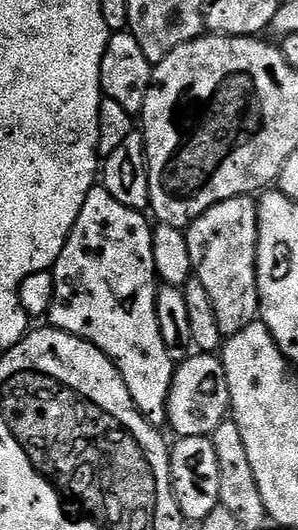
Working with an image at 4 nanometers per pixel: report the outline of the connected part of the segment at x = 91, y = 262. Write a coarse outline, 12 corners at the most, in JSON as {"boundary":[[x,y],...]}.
{"boundary":[[89,190],[49,324],[105,353],[167,424],[177,364],[155,309],[152,225]]}

